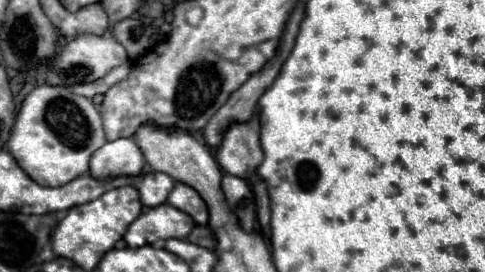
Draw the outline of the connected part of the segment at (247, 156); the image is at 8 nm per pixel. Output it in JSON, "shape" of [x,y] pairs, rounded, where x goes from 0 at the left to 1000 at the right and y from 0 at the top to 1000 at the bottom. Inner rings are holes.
{"shape":[[[520,430],[520,445],[511,452],[482,452],[466,482],[462,518],[445,555],[445,592],[454,621],[503,665],[524,658],[528,621],[544,577],[536,555],[532,496],[536,467],[528,452],[528,430]]]}

